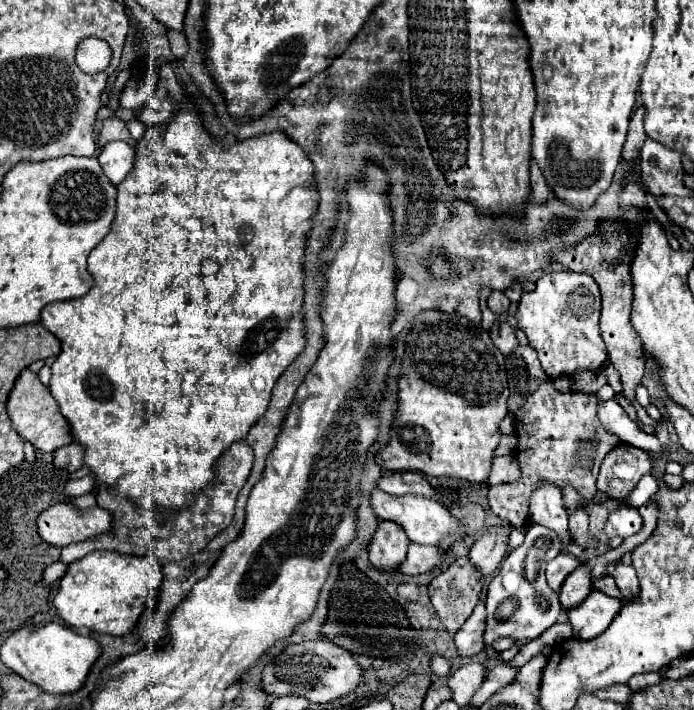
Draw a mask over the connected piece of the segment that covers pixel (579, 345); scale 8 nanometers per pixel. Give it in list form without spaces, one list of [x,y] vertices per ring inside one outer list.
[[[569,270],[549,272],[537,280],[533,292],[525,292],[517,306],[517,324],[539,354],[541,366],[549,378],[559,378],[575,370],[597,372],[607,360],[607,348],[599,332],[601,294],[595,280],[587,274]]]

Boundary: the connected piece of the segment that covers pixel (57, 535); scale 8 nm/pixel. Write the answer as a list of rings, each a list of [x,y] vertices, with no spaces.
[[[57,504],[39,516],[39,536],[53,546],[89,540],[111,530],[111,514],[99,506],[79,510],[73,504]]]

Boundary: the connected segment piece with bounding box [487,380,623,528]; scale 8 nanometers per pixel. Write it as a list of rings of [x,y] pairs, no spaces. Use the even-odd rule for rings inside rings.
[[[551,380],[541,384],[527,398],[527,402],[515,412],[515,436],[519,440],[515,458],[519,462],[521,476],[515,482],[489,488],[487,498],[493,514],[521,528],[525,524],[525,516],[529,514],[529,496],[541,478],[559,484],[559,488],[569,482],[585,500],[593,500],[597,492],[595,480],[603,456],[607,456],[615,444],[623,444],[615,434],[607,432],[603,424],[599,424],[597,402],[595,394],[557,392]]]

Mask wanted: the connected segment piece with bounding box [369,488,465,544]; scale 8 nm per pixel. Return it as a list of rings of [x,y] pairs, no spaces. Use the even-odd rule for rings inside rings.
[[[375,488],[369,494],[369,504],[371,504],[371,510],[375,512],[375,516],[379,520],[389,520],[389,522],[399,524],[405,530],[405,534],[407,534],[407,538],[411,542],[417,542],[417,544],[437,544],[447,534],[457,534],[457,536],[465,538],[463,526],[451,516],[451,512],[445,506],[441,506],[439,502],[435,502],[431,498],[391,496],[391,494]]]

